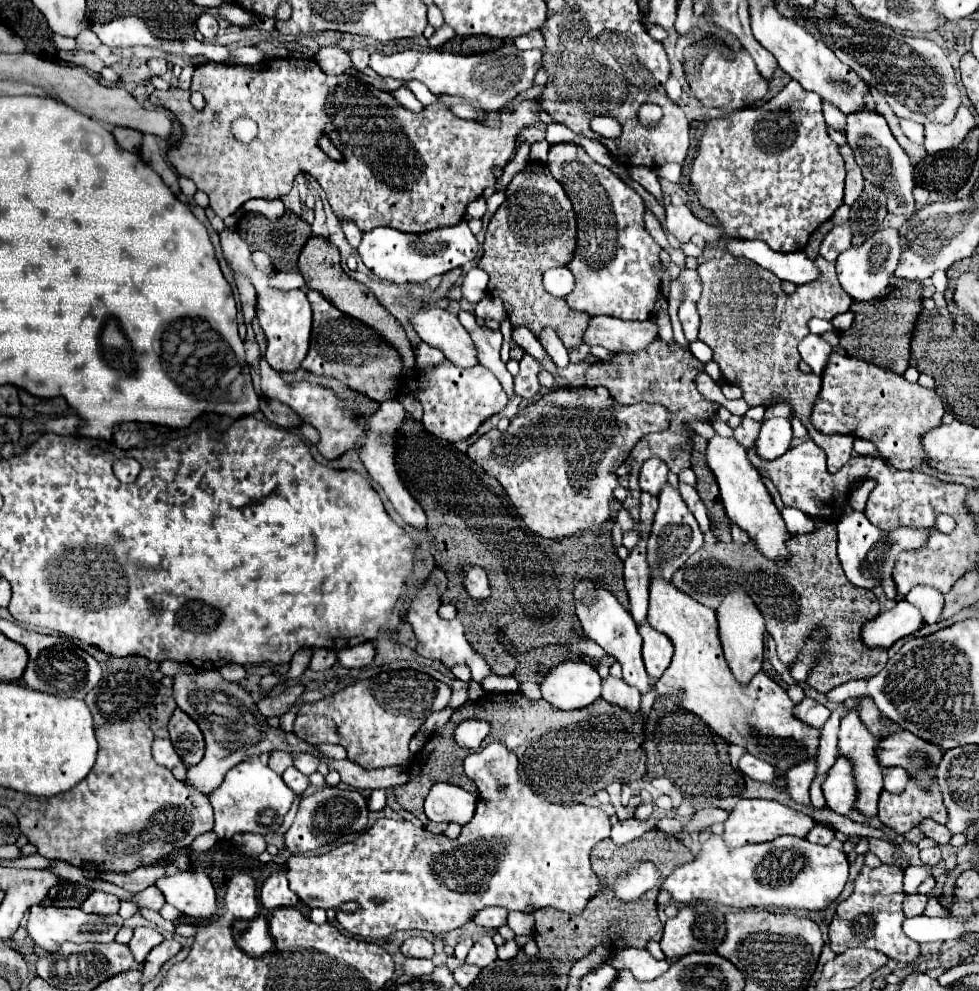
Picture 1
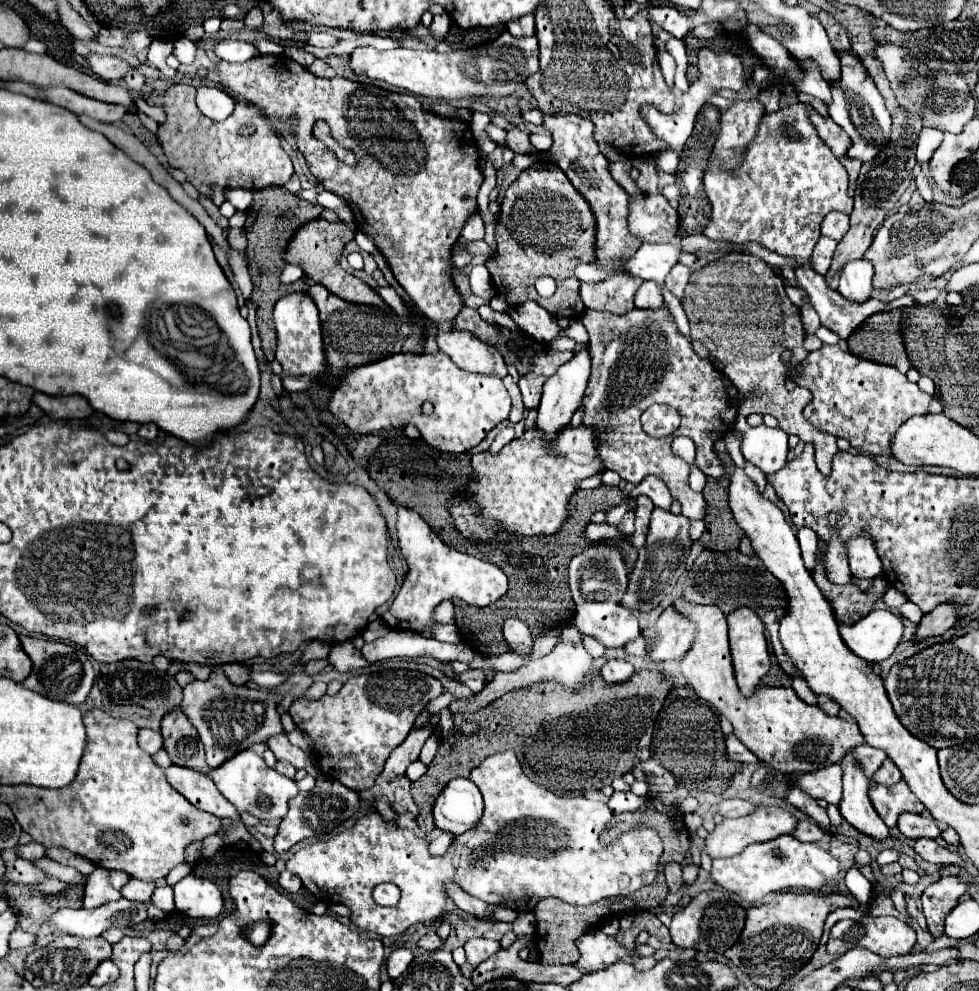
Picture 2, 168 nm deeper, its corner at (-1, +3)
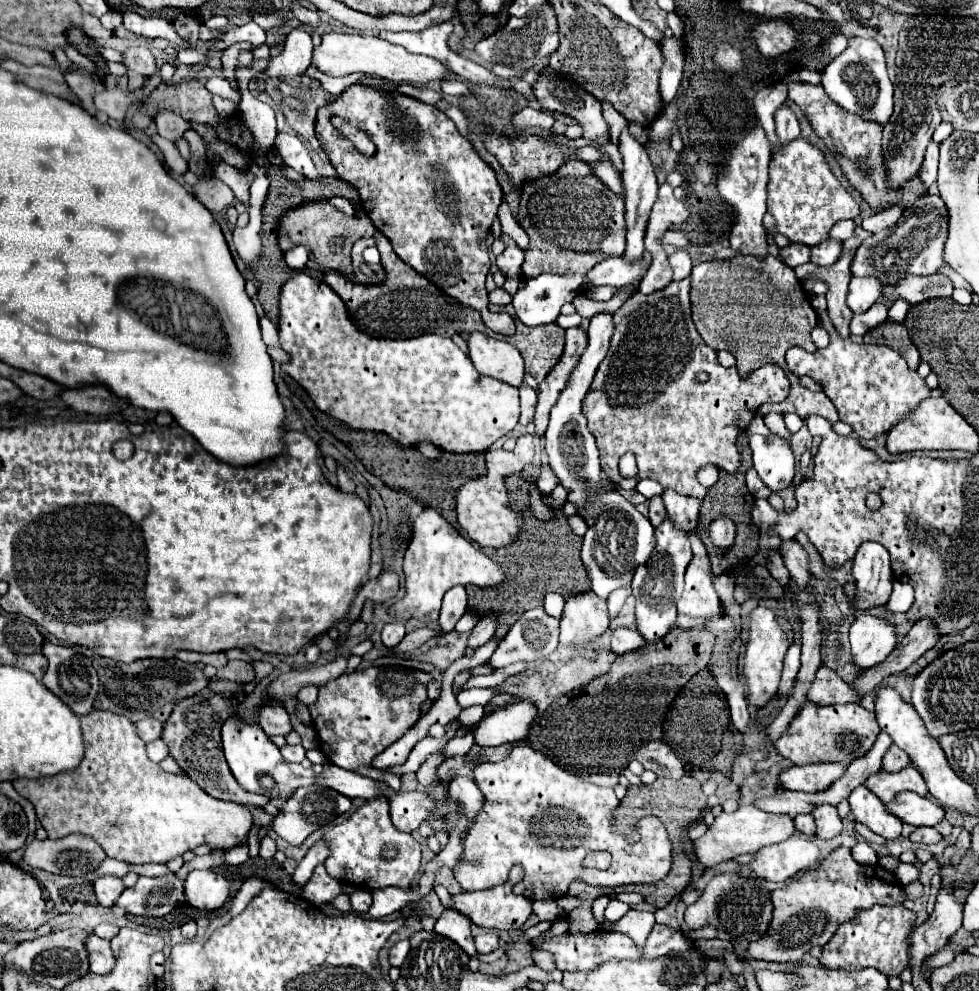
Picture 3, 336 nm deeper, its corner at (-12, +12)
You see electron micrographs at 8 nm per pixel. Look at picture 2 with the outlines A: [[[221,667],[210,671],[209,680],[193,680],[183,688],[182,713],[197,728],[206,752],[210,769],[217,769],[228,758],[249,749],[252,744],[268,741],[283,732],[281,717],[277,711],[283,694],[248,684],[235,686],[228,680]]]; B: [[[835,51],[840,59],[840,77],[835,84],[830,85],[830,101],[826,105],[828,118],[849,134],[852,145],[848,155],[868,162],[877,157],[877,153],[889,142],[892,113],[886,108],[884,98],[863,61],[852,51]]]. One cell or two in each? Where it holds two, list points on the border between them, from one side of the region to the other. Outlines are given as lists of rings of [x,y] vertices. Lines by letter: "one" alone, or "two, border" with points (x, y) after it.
A: one
B: one

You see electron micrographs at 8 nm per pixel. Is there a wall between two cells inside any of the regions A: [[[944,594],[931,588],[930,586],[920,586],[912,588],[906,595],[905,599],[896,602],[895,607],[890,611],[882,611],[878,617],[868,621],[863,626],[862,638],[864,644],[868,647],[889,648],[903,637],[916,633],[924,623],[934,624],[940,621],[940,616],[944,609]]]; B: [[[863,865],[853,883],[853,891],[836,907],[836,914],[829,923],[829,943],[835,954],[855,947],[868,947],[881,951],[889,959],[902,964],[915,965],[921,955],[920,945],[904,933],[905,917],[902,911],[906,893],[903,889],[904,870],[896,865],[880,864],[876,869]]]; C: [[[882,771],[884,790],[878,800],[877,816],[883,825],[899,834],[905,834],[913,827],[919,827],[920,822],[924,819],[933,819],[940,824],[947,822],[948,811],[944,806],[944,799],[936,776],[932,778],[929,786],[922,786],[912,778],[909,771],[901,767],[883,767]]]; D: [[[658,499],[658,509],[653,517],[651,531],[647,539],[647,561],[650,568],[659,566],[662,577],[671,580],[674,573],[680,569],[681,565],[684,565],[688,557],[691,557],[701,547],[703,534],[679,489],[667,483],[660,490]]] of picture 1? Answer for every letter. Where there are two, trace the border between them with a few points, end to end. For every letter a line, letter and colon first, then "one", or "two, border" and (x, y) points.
A: two, border (905, 600), (908, 600), (919, 609), (924, 622)
B: one
C: two, border (911, 777), (905, 787), (898, 793), (884, 790)
D: one

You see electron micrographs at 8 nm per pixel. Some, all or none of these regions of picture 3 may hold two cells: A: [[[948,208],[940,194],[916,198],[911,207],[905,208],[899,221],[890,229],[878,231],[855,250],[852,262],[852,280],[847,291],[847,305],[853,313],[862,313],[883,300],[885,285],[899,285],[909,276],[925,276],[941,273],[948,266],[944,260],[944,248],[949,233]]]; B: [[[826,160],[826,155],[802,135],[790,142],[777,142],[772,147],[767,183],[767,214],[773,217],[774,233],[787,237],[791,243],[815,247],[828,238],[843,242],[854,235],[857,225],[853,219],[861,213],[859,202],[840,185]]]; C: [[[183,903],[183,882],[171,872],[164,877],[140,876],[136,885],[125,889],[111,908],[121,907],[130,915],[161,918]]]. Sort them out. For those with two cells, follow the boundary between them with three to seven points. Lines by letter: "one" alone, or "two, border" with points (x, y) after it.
A: two, border (853, 276), (873, 275), (884, 285)
B: two, border (852, 220), (850, 218), (839, 219), (828, 231), (829, 237)
C: one

